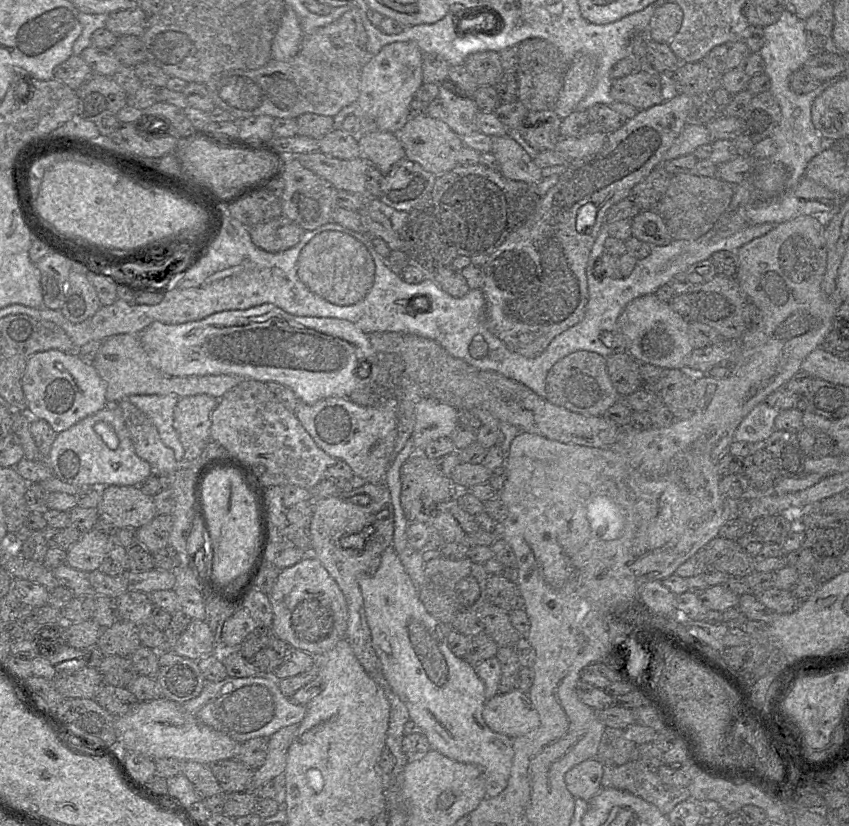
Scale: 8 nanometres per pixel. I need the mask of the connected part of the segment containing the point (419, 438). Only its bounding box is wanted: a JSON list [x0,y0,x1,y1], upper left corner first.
[411,397,459,450]

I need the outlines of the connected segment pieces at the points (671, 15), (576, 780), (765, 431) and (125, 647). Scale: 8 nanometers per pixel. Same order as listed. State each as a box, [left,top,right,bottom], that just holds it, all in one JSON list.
[[648,1,683,44],[565,758,604,802],[735,402,780,445],[97,620,141,657]]

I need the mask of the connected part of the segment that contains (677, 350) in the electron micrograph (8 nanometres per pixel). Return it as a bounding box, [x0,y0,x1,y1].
[617,294,694,369]

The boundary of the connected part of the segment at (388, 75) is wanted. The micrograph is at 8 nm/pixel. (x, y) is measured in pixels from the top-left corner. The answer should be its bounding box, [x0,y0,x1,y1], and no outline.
[358,41,423,134]

